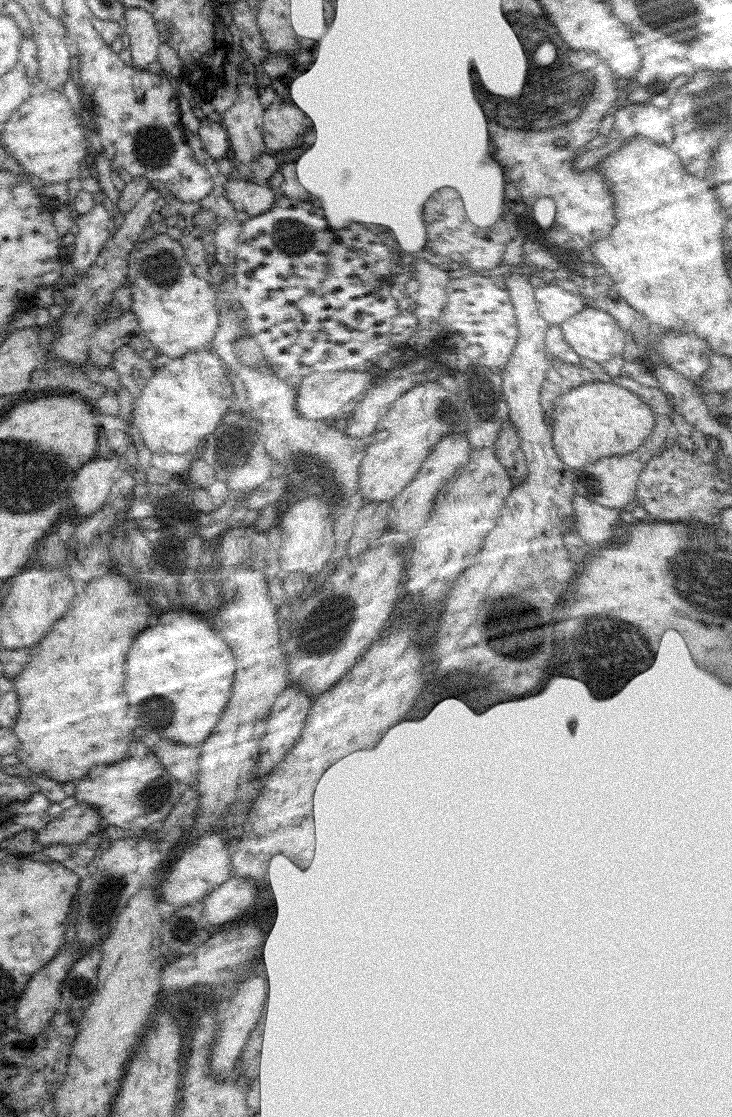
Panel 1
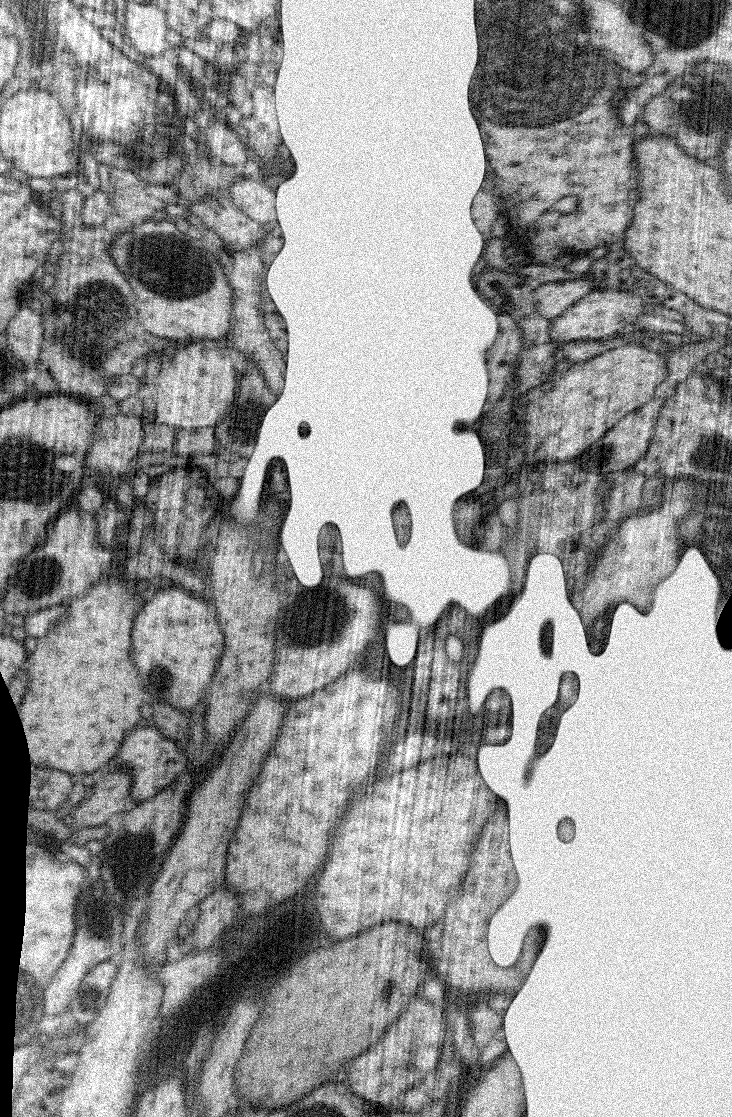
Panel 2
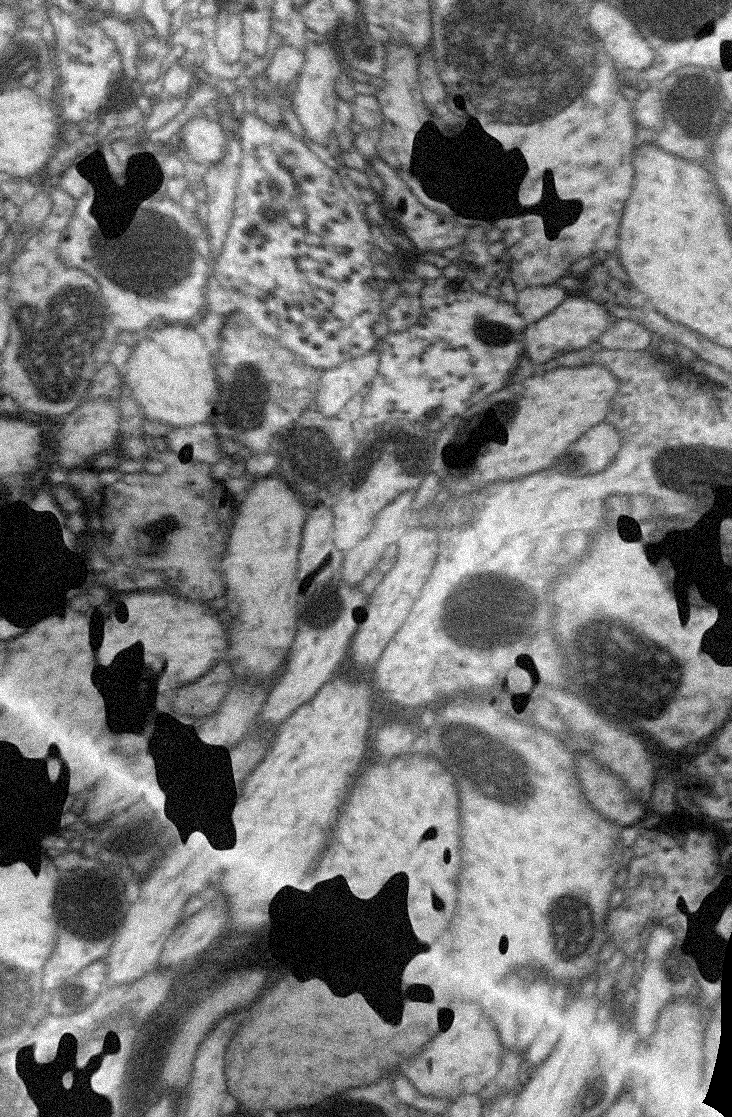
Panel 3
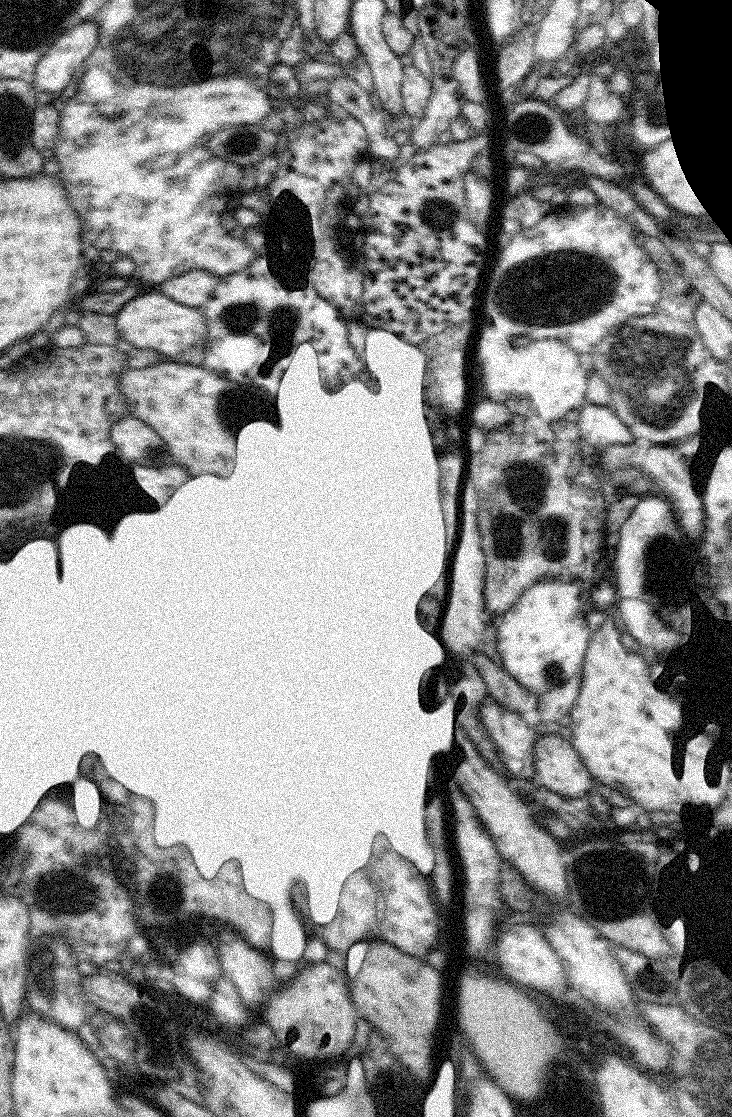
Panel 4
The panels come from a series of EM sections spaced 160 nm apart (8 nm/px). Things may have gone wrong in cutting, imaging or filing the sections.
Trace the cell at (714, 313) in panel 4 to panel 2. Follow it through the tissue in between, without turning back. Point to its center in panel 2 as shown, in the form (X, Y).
(25, 335)

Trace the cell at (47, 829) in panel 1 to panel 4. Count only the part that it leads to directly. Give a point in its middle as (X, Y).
(557, 767)

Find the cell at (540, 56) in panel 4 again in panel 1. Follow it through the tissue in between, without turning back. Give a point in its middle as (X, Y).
(144, 44)

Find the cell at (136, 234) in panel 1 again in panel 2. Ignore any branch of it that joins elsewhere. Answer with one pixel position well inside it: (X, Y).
(92, 330)

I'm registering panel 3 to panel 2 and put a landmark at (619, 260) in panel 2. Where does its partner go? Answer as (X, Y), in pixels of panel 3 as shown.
(596, 265)

